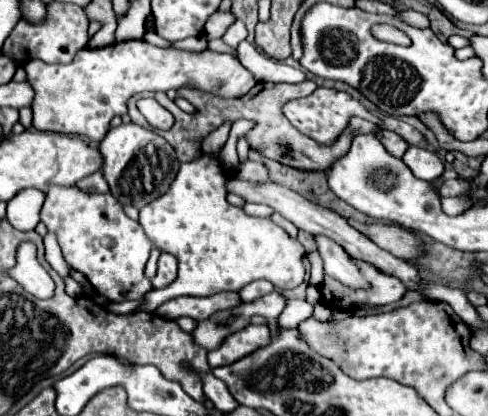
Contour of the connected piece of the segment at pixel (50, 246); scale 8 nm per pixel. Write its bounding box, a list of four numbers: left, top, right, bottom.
[43,233,69,279]

